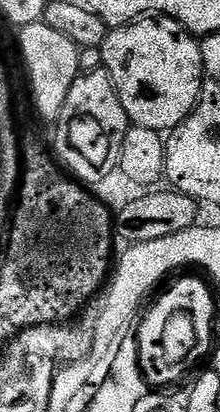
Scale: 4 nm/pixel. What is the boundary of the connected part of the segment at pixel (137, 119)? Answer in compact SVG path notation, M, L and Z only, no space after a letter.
M143 17L125 27L115 27L107 34L101 48L102 66L110 74L120 105L124 105L124 113L133 126L169 133L194 112L204 82L202 48L199 40L175 19Z

